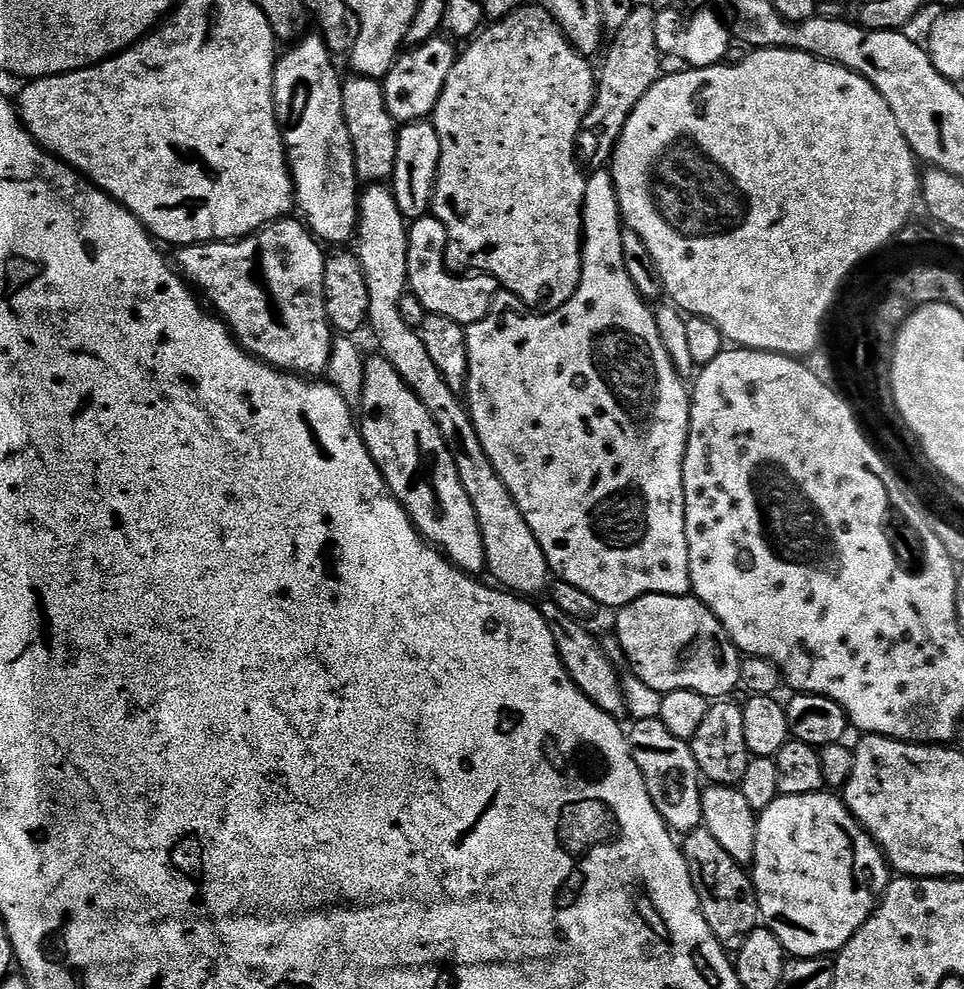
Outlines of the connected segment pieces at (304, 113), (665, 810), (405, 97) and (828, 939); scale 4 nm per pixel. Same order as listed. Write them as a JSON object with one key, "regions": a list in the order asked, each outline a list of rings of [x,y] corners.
{"regions":[[[[320,34],[305,35],[295,41],[288,53],[276,61],[274,74],[274,102],[276,120],[282,129],[282,143],[288,157],[288,170],[292,174],[294,204],[303,223],[317,240],[325,245],[344,246],[353,239],[358,223],[358,181],[354,166],[354,148],[350,142],[350,130],[346,130],[346,118],[342,98],[342,76],[332,65],[333,53],[329,52]]],[[[658,718],[655,720],[638,720],[627,729],[628,744],[632,748],[632,757],[646,782],[646,790],[662,818],[668,824],[669,829],[676,834],[687,834],[695,828],[701,827],[704,815],[702,814],[702,777],[698,770],[698,762],[692,753],[692,745],[682,738],[674,738],[670,730]]],[[[433,38],[396,57],[388,75],[384,77],[384,97],[386,110],[395,118],[397,125],[412,124],[416,120],[428,120],[438,106],[438,98],[442,94],[442,86],[446,86],[446,78],[454,66],[458,55],[453,41],[448,38]]],[[[825,790],[814,794],[798,794],[797,796],[779,795],[774,802],[770,802],[770,806],[766,806],[764,812],[757,815],[756,841],[754,842],[754,858],[750,865],[750,875],[752,885],[756,888],[763,927],[769,928],[776,935],[778,942],[782,942],[784,951],[789,957],[815,960],[817,958],[828,958],[839,953],[840,949],[846,946],[846,942],[850,942],[850,938],[855,932],[873,916],[877,904],[880,903],[890,883],[890,865],[885,860],[884,853],[876,845],[875,840],[861,828],[860,823],[852,816],[852,811],[847,808],[843,799],[839,795]]]]}

